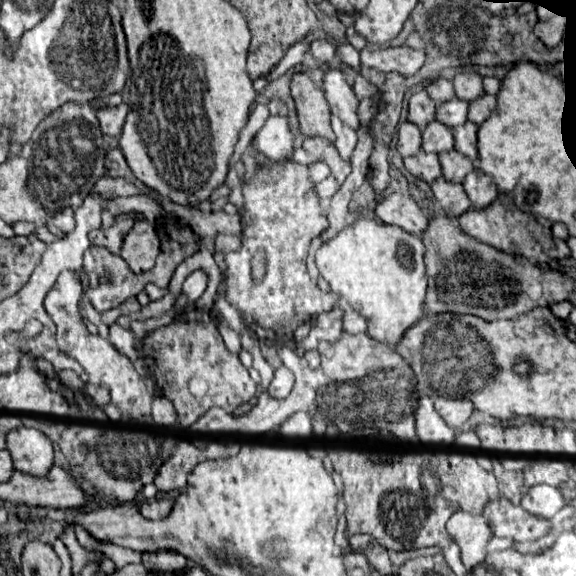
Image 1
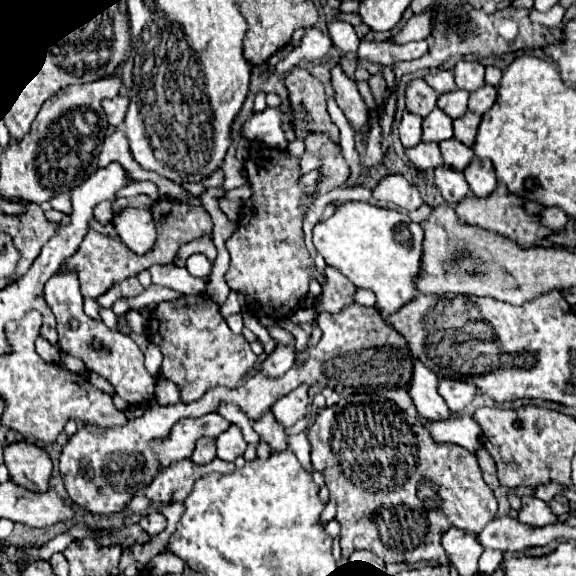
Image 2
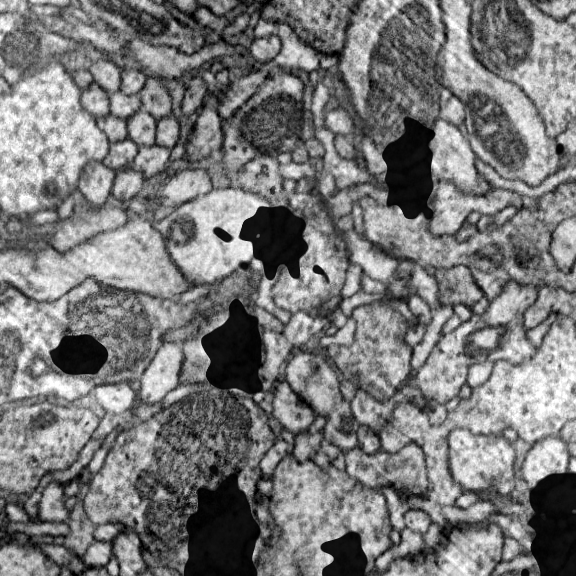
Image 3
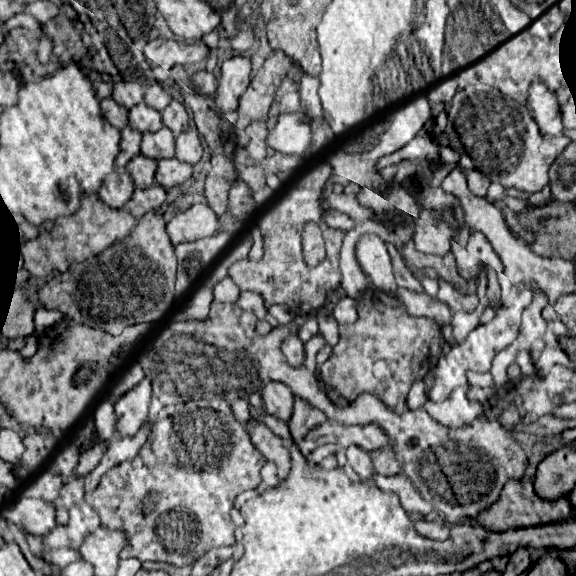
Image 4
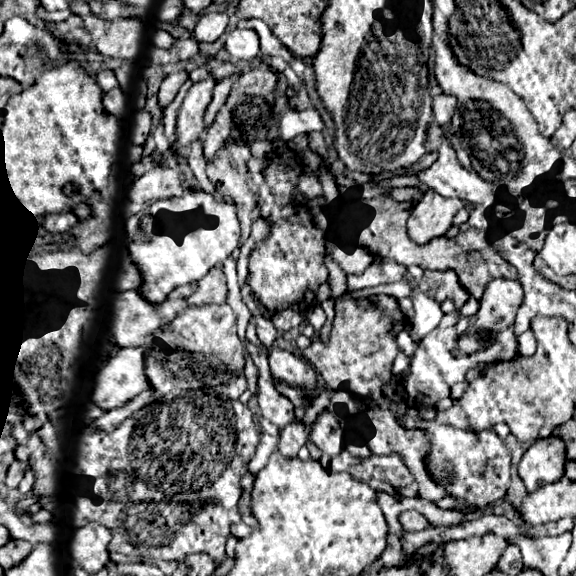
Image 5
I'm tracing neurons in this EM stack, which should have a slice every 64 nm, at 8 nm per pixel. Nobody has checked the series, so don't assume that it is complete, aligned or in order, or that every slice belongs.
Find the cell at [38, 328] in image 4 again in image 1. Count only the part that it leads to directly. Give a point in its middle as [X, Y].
[561, 310]

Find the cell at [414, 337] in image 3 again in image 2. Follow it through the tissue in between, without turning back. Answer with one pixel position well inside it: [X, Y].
[152, 356]

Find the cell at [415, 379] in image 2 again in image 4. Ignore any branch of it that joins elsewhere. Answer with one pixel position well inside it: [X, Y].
[133, 409]

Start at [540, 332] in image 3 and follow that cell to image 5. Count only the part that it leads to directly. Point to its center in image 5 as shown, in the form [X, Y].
[528, 344]

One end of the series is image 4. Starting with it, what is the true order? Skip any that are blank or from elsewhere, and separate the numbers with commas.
4, 1, 2, 5, 3

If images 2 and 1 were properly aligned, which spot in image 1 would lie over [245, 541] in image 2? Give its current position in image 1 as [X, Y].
[246, 528]

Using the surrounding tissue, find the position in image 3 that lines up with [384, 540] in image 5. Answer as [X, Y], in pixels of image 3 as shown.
[392, 541]

